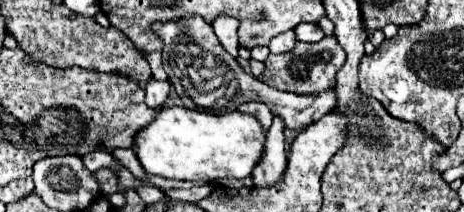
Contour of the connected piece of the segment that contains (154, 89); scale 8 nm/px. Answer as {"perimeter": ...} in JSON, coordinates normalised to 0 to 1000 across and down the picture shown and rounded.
{"perimeter":[[[325,368],[321,387],[317,387],[317,500],[321,509],[330,509],[330,519],[343,519],[343,509],[351,509],[351,491],[356,491],[356,472],[360,472],[360,453],[364,453],[364,415],[369,415],[369,387],[364,377],[334,377],[334,368]]]}

